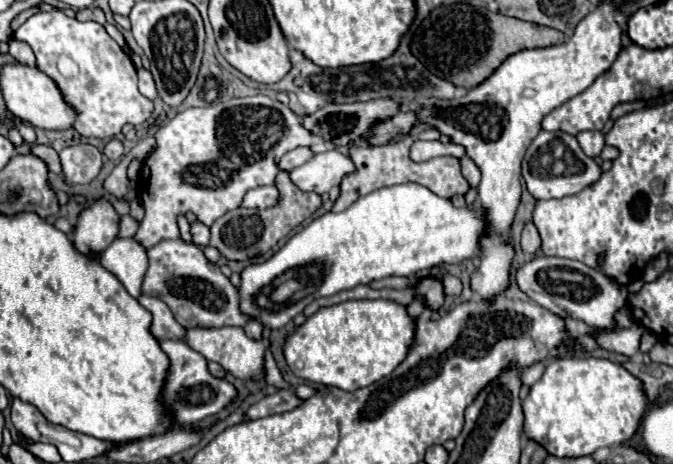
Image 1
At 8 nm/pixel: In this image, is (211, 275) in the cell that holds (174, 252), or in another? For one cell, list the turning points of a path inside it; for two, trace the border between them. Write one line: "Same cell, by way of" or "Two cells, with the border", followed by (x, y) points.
Same cell, by way of (179, 262)

